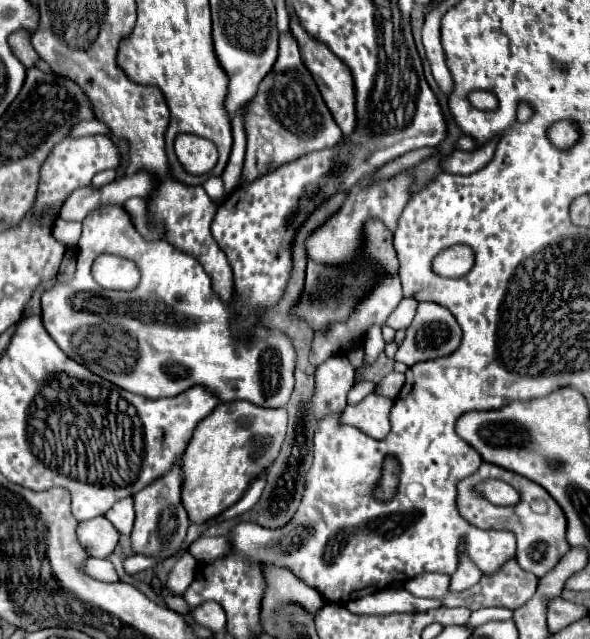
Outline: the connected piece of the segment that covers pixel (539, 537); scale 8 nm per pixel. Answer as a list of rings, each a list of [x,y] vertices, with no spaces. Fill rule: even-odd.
[[[481,463],[481,467],[473,475],[469,475],[469,477],[461,479],[461,483],[457,483],[457,511],[465,521],[469,521],[471,525],[475,525],[479,529],[513,531],[513,535],[517,537],[519,567],[525,571],[531,571],[537,577],[543,577],[547,571],[551,571],[551,567],[555,567],[557,561],[565,555],[567,519],[565,519],[563,509],[557,505],[557,501],[551,499],[551,495],[541,485],[537,485],[537,483],[529,481],[527,477],[521,477],[513,471],[501,469],[497,465]],[[485,479],[501,479],[501,481],[513,485],[521,497],[519,503],[513,507],[499,507],[477,497],[473,491],[473,485],[477,485],[477,481],[485,481]]]

